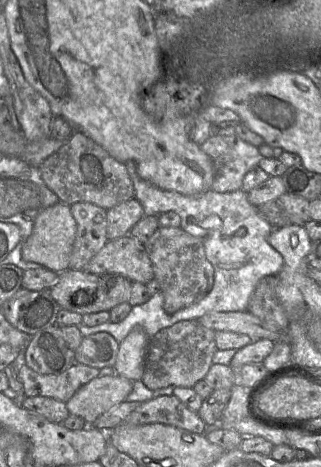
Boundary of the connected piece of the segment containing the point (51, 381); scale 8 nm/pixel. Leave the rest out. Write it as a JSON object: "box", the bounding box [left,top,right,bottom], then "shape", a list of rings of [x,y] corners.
{"box":[19,363,100,403],"shape":[[[75,363],[58,375],[36,373],[26,364],[19,370],[26,397],[44,396],[66,403],[82,386],[100,375],[100,370]]]}

